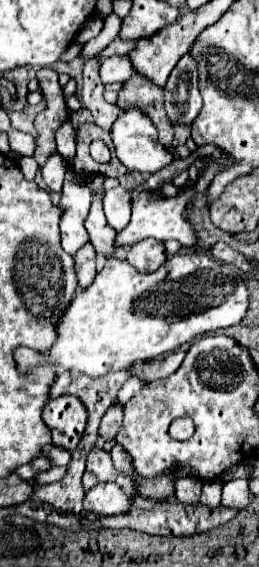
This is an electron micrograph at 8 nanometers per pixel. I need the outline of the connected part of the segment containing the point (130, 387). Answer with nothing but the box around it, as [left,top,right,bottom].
[117,377,145,403]

